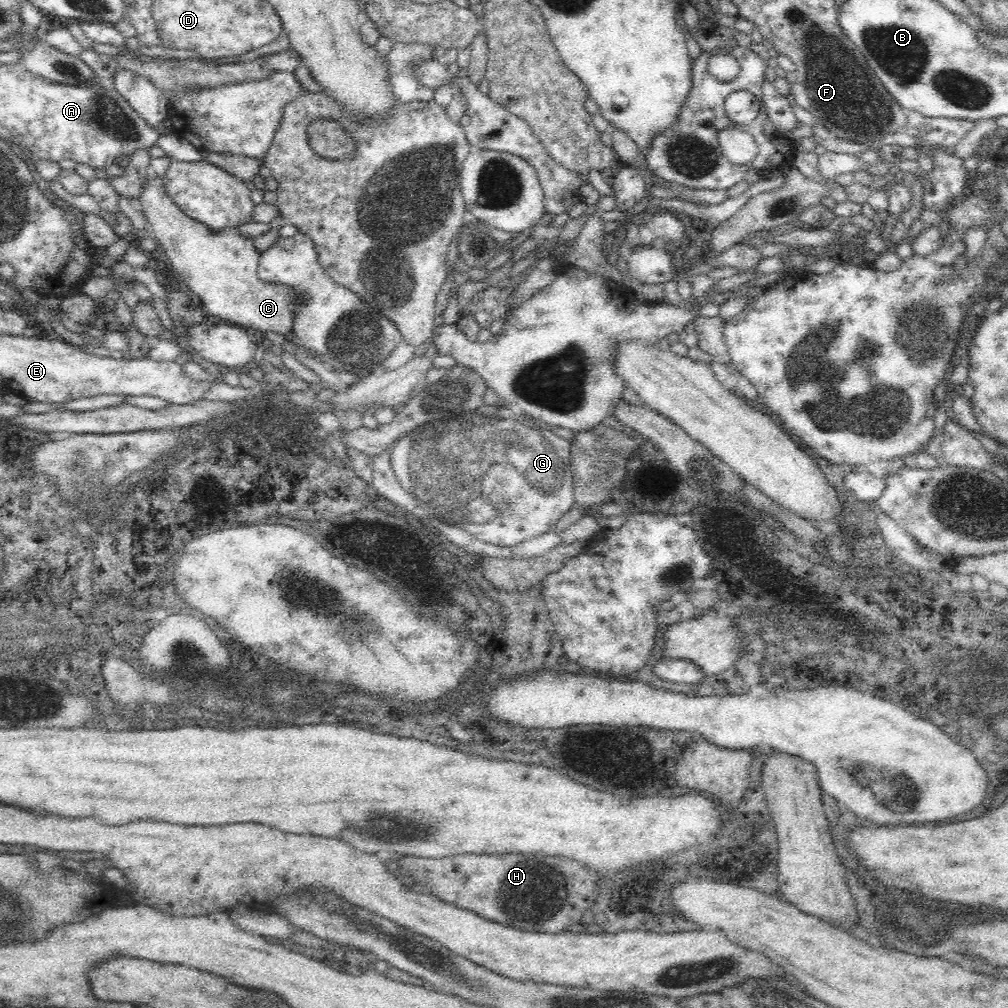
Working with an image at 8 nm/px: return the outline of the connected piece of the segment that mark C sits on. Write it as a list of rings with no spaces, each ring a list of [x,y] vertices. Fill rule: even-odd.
[[[159,177],[150,178],[140,196],[142,211],[145,214],[147,222],[152,227],[152,237],[162,246],[168,262],[172,264],[171,275],[182,284],[188,286],[200,300],[202,300],[203,309],[212,316],[218,316],[226,322],[240,327],[248,327],[262,332],[278,333],[286,337],[291,334],[292,323],[295,312],[299,307],[297,300],[299,294],[293,291],[293,288],[282,286],[281,284],[262,282],[257,275],[257,266],[262,252],[255,249],[252,238],[243,237],[237,227],[224,228],[222,232],[213,232],[205,224],[188,218],[172,202],[164,188],[164,182]]]

